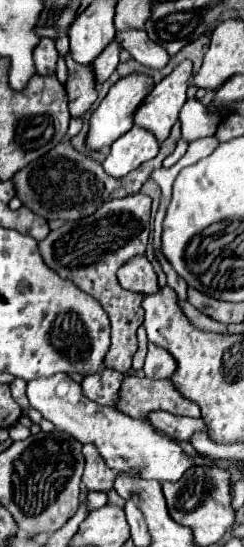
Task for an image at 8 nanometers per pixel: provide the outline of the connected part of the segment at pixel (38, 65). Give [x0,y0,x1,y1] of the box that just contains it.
[33,37,57,75]

